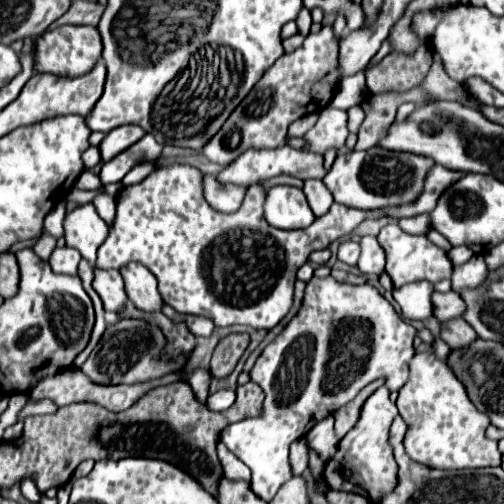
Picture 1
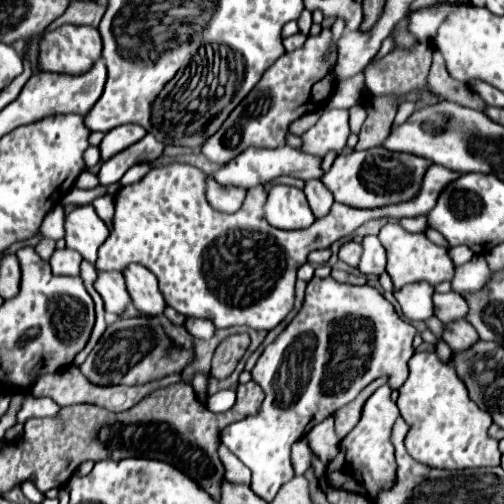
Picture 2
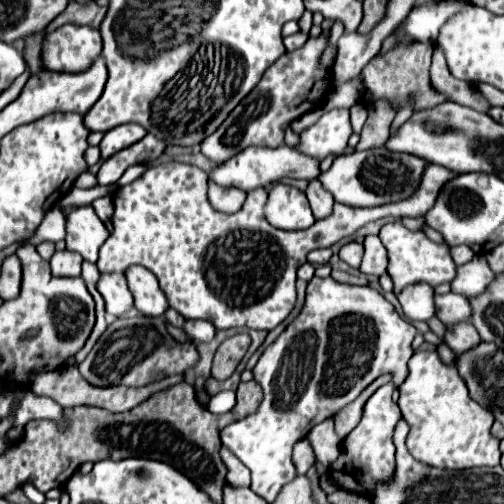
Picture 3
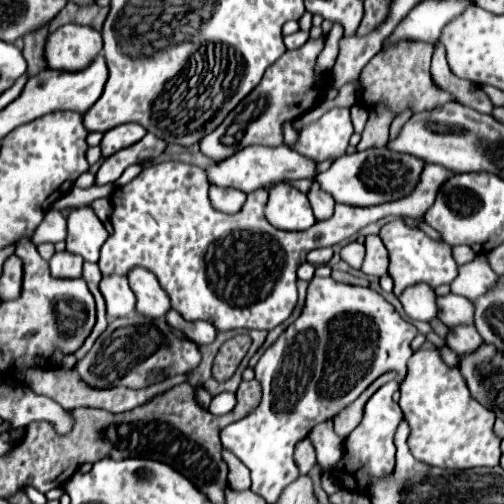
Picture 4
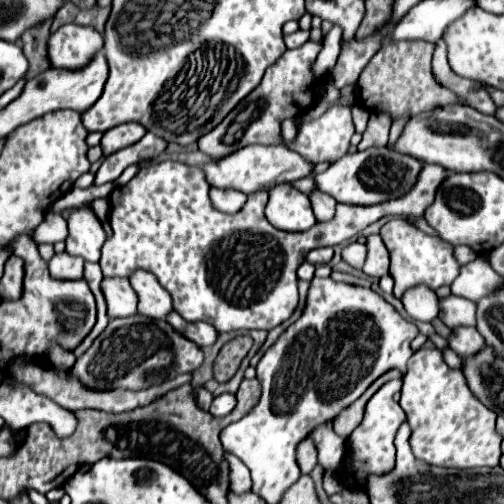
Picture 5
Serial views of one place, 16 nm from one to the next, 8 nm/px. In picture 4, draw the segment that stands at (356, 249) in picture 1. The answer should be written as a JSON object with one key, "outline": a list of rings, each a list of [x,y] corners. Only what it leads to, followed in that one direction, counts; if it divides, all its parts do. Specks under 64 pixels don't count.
{"outline":[[[352,242],[352,244],[348,244],[348,246],[342,248],[340,256],[342,256],[342,260],[348,262],[352,268],[360,268],[360,264],[362,264],[362,260],[364,260],[364,244]]]}

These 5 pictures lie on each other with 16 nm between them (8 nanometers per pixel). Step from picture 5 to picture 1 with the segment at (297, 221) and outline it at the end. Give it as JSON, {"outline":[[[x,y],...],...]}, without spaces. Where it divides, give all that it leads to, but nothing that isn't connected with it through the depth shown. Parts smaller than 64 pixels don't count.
{"outline":[[[272,186],[264,204],[264,218],[280,230],[300,230],[314,222],[314,214],[300,188]]]}

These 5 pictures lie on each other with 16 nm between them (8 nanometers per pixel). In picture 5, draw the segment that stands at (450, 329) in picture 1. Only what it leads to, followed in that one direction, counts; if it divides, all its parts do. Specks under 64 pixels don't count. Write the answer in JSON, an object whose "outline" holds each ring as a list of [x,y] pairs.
{"outline":[[[458,328],[452,332],[448,342],[450,342],[450,348],[462,358],[476,356],[478,352],[484,350],[484,344],[486,344],[482,334],[476,328]]]}

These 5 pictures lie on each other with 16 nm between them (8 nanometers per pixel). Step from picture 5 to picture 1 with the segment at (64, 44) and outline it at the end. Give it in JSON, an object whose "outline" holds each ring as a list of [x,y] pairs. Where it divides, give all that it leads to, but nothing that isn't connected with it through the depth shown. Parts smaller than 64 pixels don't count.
{"outline":[[[60,26],[52,32],[44,32],[38,40],[36,72],[52,72],[58,76],[82,76],[88,72],[102,54],[102,38],[94,26]]]}

